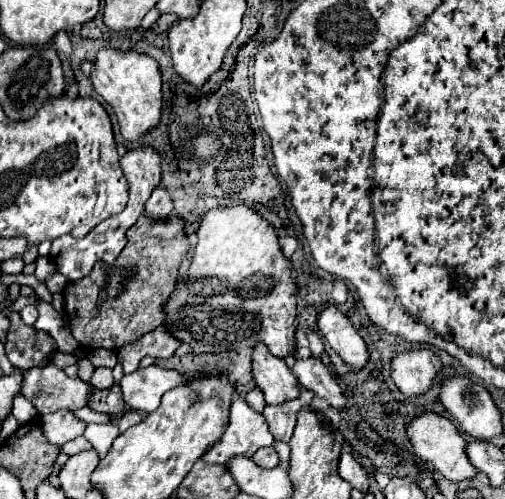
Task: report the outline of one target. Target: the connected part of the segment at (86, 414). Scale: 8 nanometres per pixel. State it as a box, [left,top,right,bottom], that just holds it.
[74,406,110,424]

